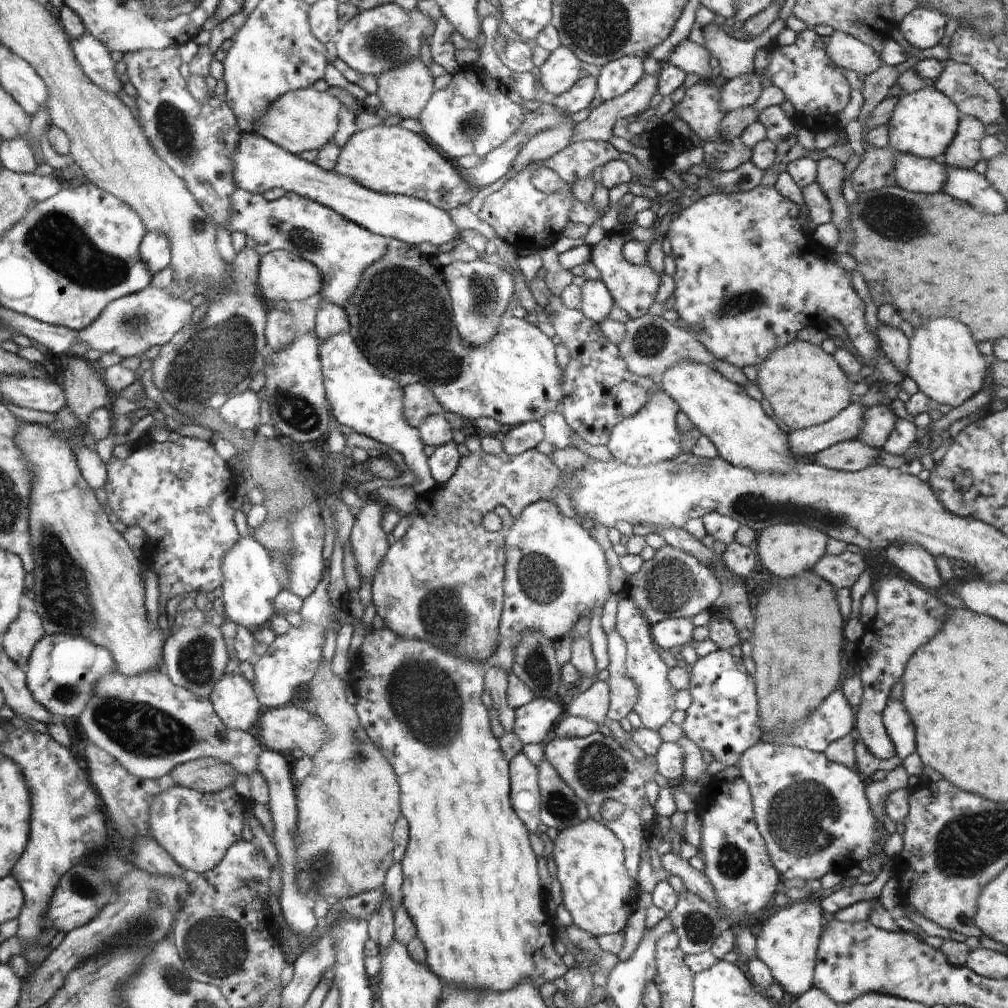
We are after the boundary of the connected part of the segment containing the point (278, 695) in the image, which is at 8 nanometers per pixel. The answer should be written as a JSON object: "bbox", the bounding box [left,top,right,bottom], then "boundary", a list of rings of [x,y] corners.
{"bbox":[253,573,332,709],"boundary":[[[329,573],[325,574],[316,590],[308,598],[304,599],[302,609],[299,611],[303,618],[300,627],[291,626],[283,635],[278,635],[269,643],[267,652],[253,663],[255,672],[254,688],[257,691],[258,700],[267,709],[284,707],[290,704],[292,696],[297,694],[301,687],[306,687],[312,682],[323,660],[322,646],[324,644],[324,632],[328,626],[332,626],[332,606],[330,596],[326,592],[329,583]]]}

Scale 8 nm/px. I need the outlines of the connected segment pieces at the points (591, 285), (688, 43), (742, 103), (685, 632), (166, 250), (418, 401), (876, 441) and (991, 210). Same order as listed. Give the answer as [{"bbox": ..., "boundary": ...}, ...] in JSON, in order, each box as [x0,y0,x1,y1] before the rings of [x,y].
[{"bbox":[582,280,616,323],"boundary":[[[600,280],[587,281],[582,287],[582,308],[587,319],[601,323],[616,306],[614,297]]]},{"bbox":[668,39,718,81],"boundary":[[[691,39],[679,42],[668,58],[668,64],[681,68],[686,74],[698,74],[701,80],[718,81],[709,65],[711,54],[708,49]]]},{"bbox":[721,69,763,112],"boundary":[[[755,69],[746,74],[722,81],[721,108],[727,112],[749,107],[760,96],[763,88]]]},{"bbox":[651,619,695,650],"boundary":[[[666,619],[651,624],[651,635],[658,648],[670,650],[688,644],[695,628],[690,619]]]},{"bbox":[140,231,172,276],"boundary":[[[160,231],[148,232],[142,240],[140,253],[153,276],[172,263],[172,241]]]},{"bbox":[403,383,444,427],"boundary":[[[410,383],[403,388],[403,401],[405,417],[414,427],[420,426],[427,416],[439,414],[444,410],[430,389],[420,383]]]},{"bbox":[856,405,898,449],"boundary":[[[887,405],[868,407],[865,413],[865,428],[856,439],[882,449],[888,435],[894,430],[896,417],[898,416]]]},{"bbox":[943,166,1007,215],"boundary":[[[947,166],[947,181],[943,192],[955,199],[971,204],[981,213],[999,215],[1007,212],[1005,198],[974,169],[959,169]]]}]

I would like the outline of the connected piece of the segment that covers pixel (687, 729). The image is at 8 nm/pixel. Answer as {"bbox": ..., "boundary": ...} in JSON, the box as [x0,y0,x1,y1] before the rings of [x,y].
{"bbox":[681,649,761,766],"boundary":[[[718,649],[706,656],[699,657],[693,665],[689,687],[692,704],[686,710],[686,717],[681,724],[683,734],[687,736],[701,751],[708,750],[718,762],[727,766],[738,766],[742,753],[751,746],[761,742],[761,728],[755,681],[748,672],[741,657],[730,655],[728,649]]]}

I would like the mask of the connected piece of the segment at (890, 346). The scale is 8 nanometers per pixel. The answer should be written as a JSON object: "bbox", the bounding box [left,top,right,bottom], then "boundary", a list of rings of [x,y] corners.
{"bbox":[878,325,910,374],"boundary":[[[880,325],[878,330],[878,344],[884,354],[893,362],[895,368],[906,374],[909,367],[910,347],[909,338],[900,329]]]}

